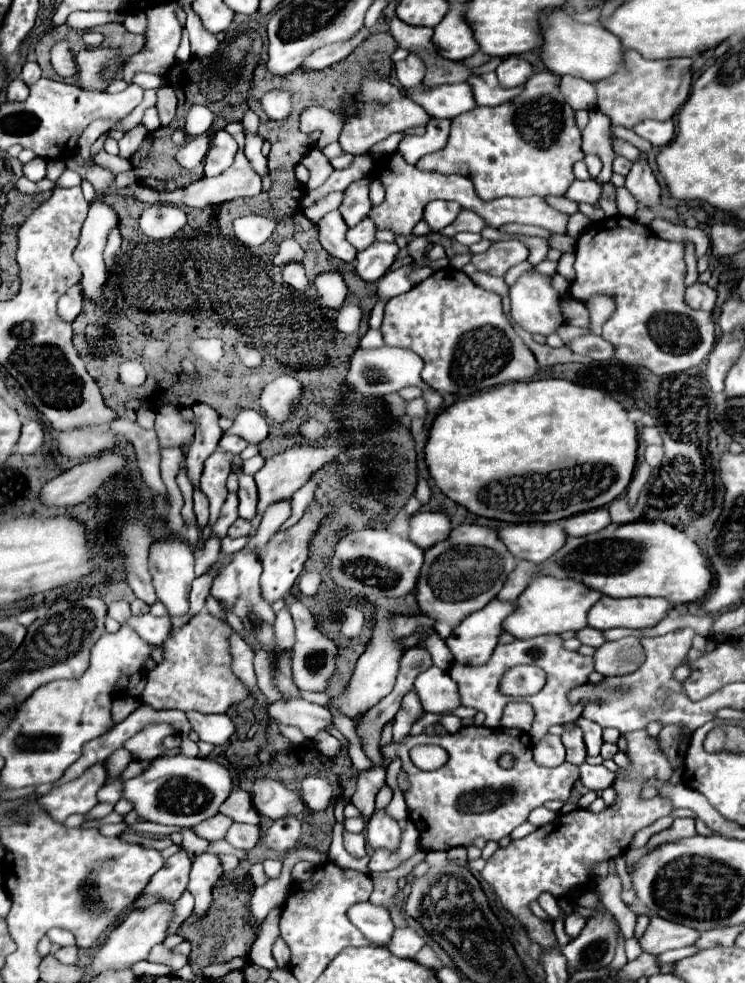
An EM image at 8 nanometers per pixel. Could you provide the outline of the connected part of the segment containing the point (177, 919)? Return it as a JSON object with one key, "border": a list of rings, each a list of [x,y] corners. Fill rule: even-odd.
{"border":[[[184,892],[182,898],[174,904],[174,918],[172,918],[166,934],[168,934],[168,936],[176,934],[176,930],[180,928],[180,924],[182,924],[192,912],[194,912],[194,896],[190,896],[190,892]]]}

